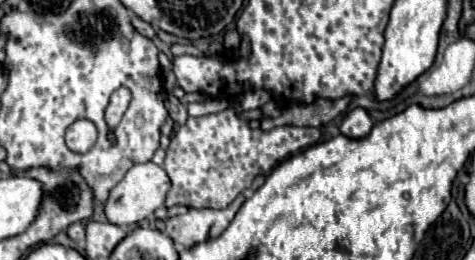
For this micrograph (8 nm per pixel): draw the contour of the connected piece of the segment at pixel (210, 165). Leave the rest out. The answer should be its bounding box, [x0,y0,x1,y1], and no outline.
[165,110,321,208]

